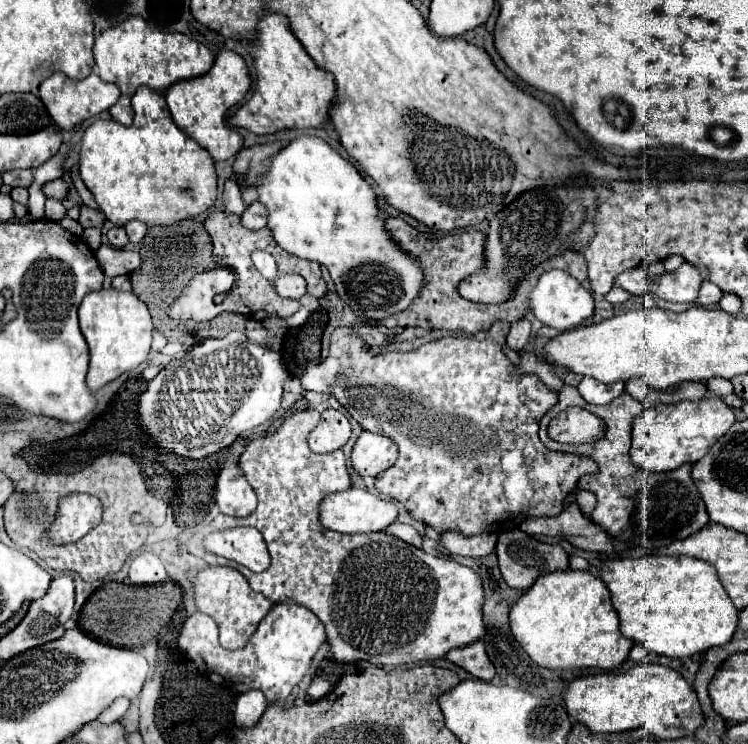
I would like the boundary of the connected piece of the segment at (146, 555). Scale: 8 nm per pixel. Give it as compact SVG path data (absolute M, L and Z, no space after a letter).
M142 551L142 553L134 555L134 559L130 563L128 581L134 585L154 585L154 583L168 581L168 575L166 575L162 561L154 553Z

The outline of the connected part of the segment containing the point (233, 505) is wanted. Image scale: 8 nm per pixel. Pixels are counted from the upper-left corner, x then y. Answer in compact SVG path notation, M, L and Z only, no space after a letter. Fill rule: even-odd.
M234 461L220 471L216 483L216 505L224 515L250 515L256 507L256 493L250 487L244 471Z

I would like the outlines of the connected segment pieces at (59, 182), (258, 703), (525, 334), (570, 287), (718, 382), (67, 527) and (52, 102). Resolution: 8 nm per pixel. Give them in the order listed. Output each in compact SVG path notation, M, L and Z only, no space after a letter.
M54 179L54 181L48 181L48 183L44 183L44 187L42 187L42 191L44 191L44 195L46 197L54 197L54 199L64 199L66 195L68 195L68 183L64 181L64 179Z
M248 691L248 693L242 693L236 701L236 713L234 713L234 723L238 727L254 727L260 717L264 715L268 707L268 701L266 697L260 693L260 691Z
M514 321L510 325L510 333L508 333L508 347L512 351L524 351L524 347L528 345L530 341L530 321Z
M550 269L540 275L536 287L530 291L530 311L538 321L542 321L548 327L554 327L558 331L568 331L578 325L582 325L586 319L594 315L594 299L588 289L582 287L580 281L576 281L572 275L560 269Z
M708 379L708 381L706 381L706 389L708 389L712 395L726 397L726 395L732 393L732 383L726 381L726 379Z
M86 493L68 495L66 499L60 499L58 515L54 521L54 525L58 527L50 527L52 535L46 535L46 539L52 545L74 543L76 539L84 537L90 529L94 529L100 523L100 519L102 519L102 503L94 495Z
M54 73L48 79L44 79L40 85L40 99L60 129L72 129L74 125L100 115L102 111L110 109L118 101L118 97L120 97L120 89L114 83L102 81L96 73L90 73L82 81L72 81L64 73Z

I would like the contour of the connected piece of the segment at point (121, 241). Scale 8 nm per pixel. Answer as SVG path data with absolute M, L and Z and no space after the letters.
M112 227L112 229L108 229L106 237L108 237L110 245L116 247L116 249L122 249L122 247L128 243L128 235L126 235L126 231L124 231L122 227Z

